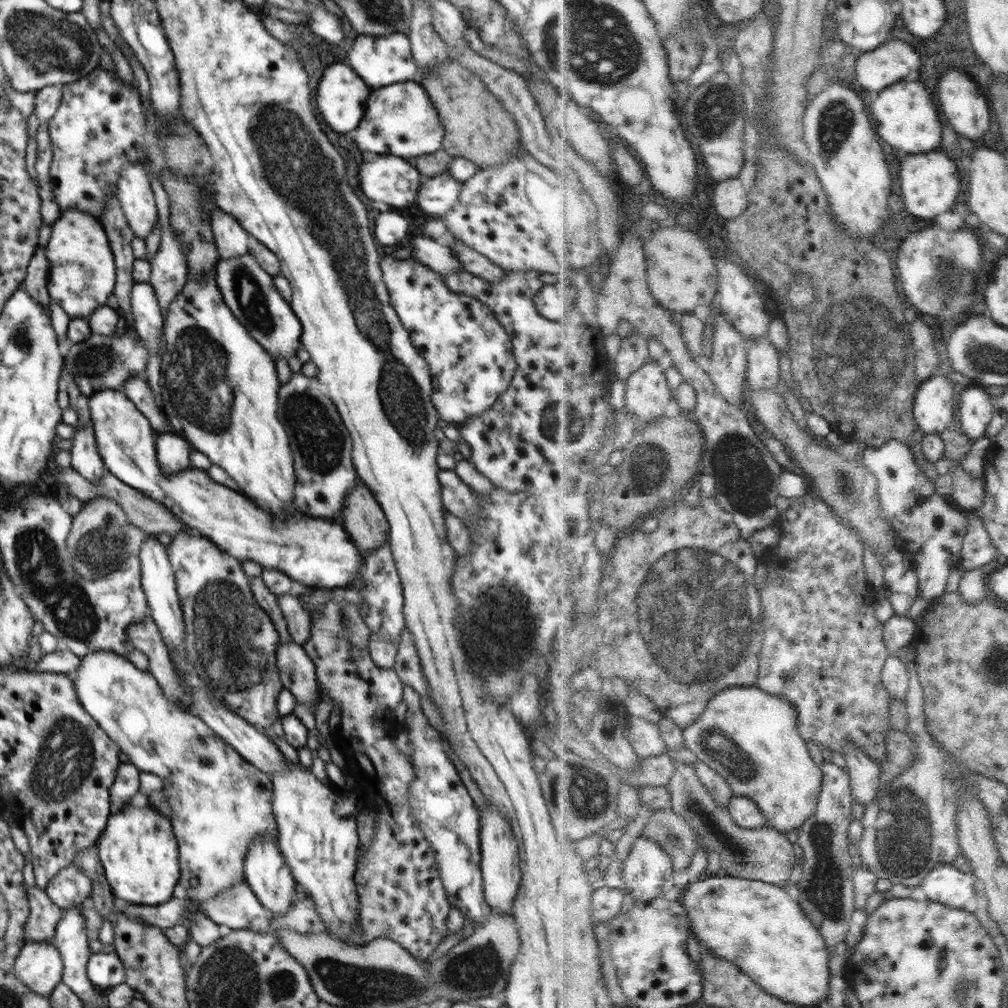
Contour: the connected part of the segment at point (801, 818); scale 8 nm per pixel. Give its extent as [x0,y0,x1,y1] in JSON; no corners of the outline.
[684,685,824,834]

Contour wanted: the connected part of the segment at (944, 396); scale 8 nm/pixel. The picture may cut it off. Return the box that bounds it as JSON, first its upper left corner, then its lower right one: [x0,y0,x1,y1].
[915,376,956,435]

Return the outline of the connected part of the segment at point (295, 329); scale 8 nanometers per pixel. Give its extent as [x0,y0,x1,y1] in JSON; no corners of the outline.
[215,254,302,362]

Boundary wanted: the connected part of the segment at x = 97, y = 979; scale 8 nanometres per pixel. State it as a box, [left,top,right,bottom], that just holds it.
[87,953,125,987]

